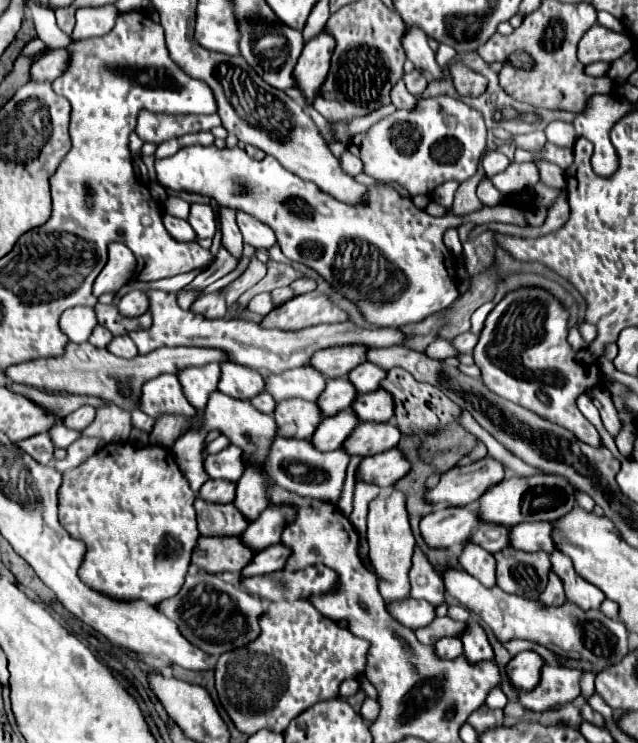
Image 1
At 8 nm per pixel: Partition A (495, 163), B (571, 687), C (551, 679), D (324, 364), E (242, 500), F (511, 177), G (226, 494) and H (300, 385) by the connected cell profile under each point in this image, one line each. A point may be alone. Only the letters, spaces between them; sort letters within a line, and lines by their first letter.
A
B C
D
E
F
G
H

